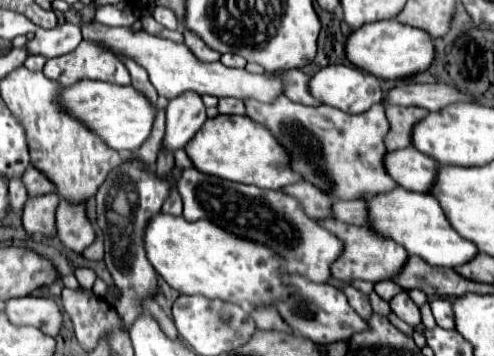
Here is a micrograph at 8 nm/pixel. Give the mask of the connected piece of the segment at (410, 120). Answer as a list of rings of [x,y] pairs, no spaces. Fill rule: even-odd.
[[[387,106],[385,108],[389,120],[389,132],[385,136],[385,148],[389,152],[397,148],[405,148],[411,144],[411,130],[417,120],[421,120],[429,110],[419,106]]]

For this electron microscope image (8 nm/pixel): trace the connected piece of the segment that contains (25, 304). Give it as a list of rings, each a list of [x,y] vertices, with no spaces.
[[[13,298],[7,302],[5,314],[13,324],[29,324],[43,330],[49,336],[57,336],[63,326],[61,308],[51,298]]]

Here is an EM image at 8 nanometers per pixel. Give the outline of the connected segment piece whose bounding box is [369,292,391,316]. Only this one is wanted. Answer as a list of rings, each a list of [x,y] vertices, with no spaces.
[[[375,292],[369,294],[369,300],[371,300],[371,306],[373,306],[373,310],[375,310],[377,314],[381,314],[381,316],[389,316],[389,312],[391,312],[389,304],[387,304],[385,300],[381,300]]]

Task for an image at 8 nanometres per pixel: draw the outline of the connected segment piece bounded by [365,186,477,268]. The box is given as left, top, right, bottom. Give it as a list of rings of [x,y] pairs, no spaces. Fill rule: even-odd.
[[[397,186],[391,192],[383,192],[379,196],[365,198],[365,202],[367,202],[367,212],[369,212],[369,222],[373,224],[371,230],[389,240],[395,240],[409,254],[421,256],[427,264],[455,268],[455,266],[469,262],[477,254],[475,244],[461,238],[449,226],[439,202],[431,194],[409,192],[409,190]]]

